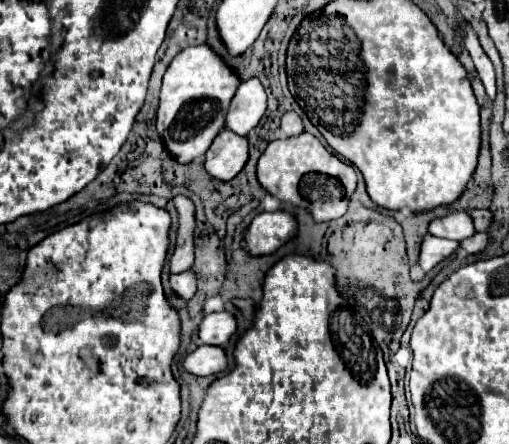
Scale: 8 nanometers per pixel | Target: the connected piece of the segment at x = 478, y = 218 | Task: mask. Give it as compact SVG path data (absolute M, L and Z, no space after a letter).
M466 210L466 214L470 214L470 218L474 220L474 228L478 232L488 232L490 222L492 222L492 212L488 212L488 210Z

